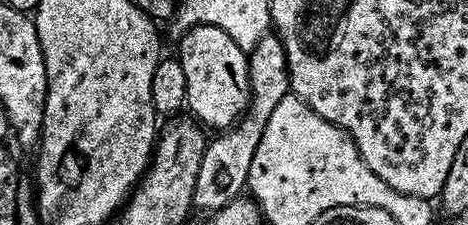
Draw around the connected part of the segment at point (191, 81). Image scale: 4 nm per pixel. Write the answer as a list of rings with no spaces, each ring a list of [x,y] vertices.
[[[197,24],[181,33],[176,59],[184,66],[185,107],[193,119],[207,129],[225,130],[238,123],[238,117],[250,104],[250,61],[248,53],[220,26]]]

